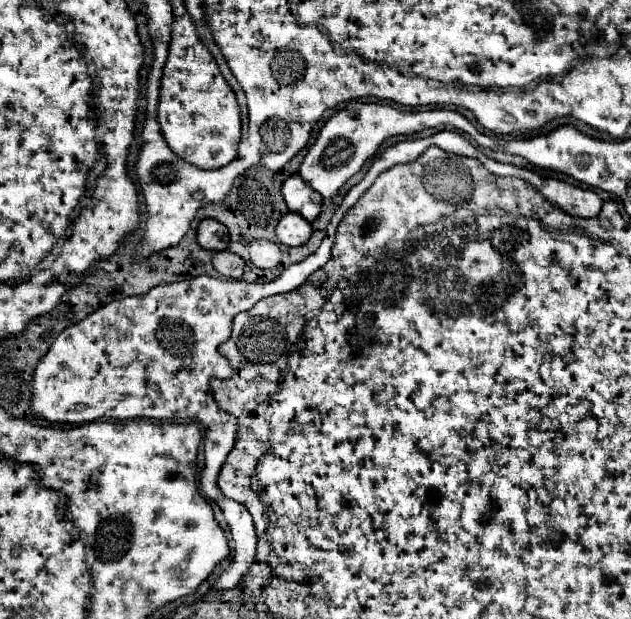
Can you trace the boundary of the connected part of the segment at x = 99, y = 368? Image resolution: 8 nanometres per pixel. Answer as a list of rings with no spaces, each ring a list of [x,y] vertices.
[[[437,132],[433,136],[427,138],[417,138],[417,140],[401,140],[393,146],[389,146],[379,158],[373,160],[371,168],[367,170],[365,178],[355,184],[347,196],[343,198],[341,206],[337,208],[337,212],[333,214],[329,226],[327,226],[327,236],[323,238],[321,246],[303,262],[291,264],[289,268],[285,268],[275,280],[271,282],[245,282],[245,280],[221,280],[221,278],[209,278],[209,276],[195,276],[183,282],[169,282],[169,284],[159,284],[155,288],[151,288],[147,294],[143,296],[129,296],[123,300],[115,300],[109,302],[105,306],[101,306],[99,310],[95,310],[93,314],[89,314],[85,320],[71,324],[69,328],[65,328],[59,338],[55,338],[55,342],[51,344],[49,352],[37,362],[35,366],[35,374],[33,374],[33,388],[31,388],[31,412],[37,418],[45,418],[47,422],[67,422],[67,424],[85,424],[85,422],[93,422],[93,420],[129,420],[129,418],[153,418],[153,420],[171,420],[171,418],[189,418],[189,420],[197,420],[203,428],[205,428],[205,468],[201,472],[201,488],[203,492],[217,502],[217,506],[223,510],[225,520],[229,524],[231,530],[231,538],[233,538],[233,556],[231,556],[231,564],[229,568],[225,568],[225,572],[221,572],[221,576],[213,582],[215,590],[227,590],[233,588],[241,576],[249,570],[249,566],[255,560],[255,528],[253,528],[253,518],[247,512],[247,508],[235,500],[229,500],[221,494],[219,486],[217,486],[217,476],[221,472],[221,466],[225,462],[225,458],[229,456],[229,452],[233,450],[235,444],[235,430],[237,430],[237,420],[219,410],[213,396],[209,394],[209,380],[211,378],[229,378],[233,374],[233,368],[229,366],[229,362],[219,354],[219,344],[223,344],[229,334],[231,334],[231,326],[233,326],[233,318],[239,312],[247,312],[251,310],[261,298],[273,296],[273,294],[283,294],[283,292],[293,292],[297,290],[315,270],[319,270],[321,266],[327,264],[329,254],[331,254],[331,246],[333,246],[333,238],[335,238],[335,230],[341,222],[341,218],[345,216],[345,212],[361,198],[361,194],[365,190],[371,188],[371,184],[377,180],[377,176],[389,168],[393,168],[395,164],[407,164],[407,162],[415,162],[431,144],[437,144],[441,150],[451,152],[451,154],[459,154],[459,156],[471,156],[477,158],[489,172],[497,174],[497,176],[515,176],[521,178],[525,182],[529,182],[531,186],[535,186],[551,204],[555,204],[557,208],[561,208],[565,214],[571,216],[579,216],[579,218],[595,218],[601,210],[603,200],[593,192],[593,190],[583,190],[559,180],[541,180],[537,174],[525,170],[525,168],[517,168],[511,164],[501,164],[489,156],[485,156],[483,152],[479,152],[469,140],[465,140],[461,134],[457,132]]]

